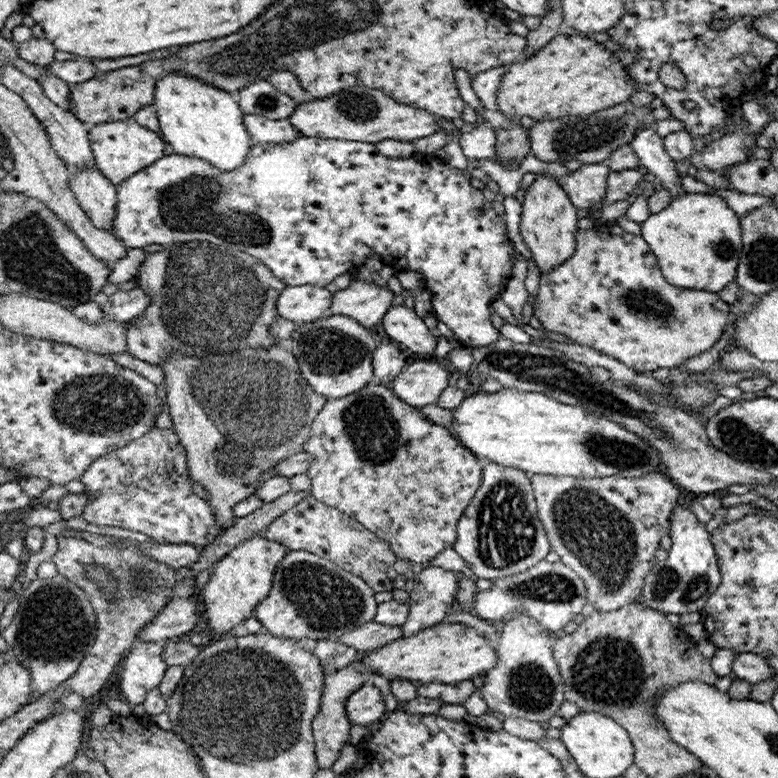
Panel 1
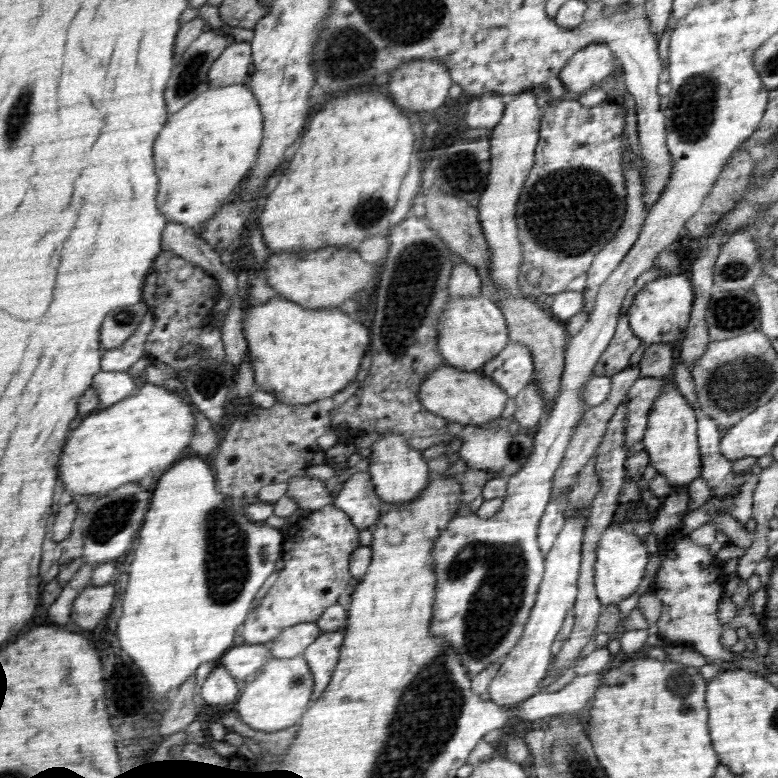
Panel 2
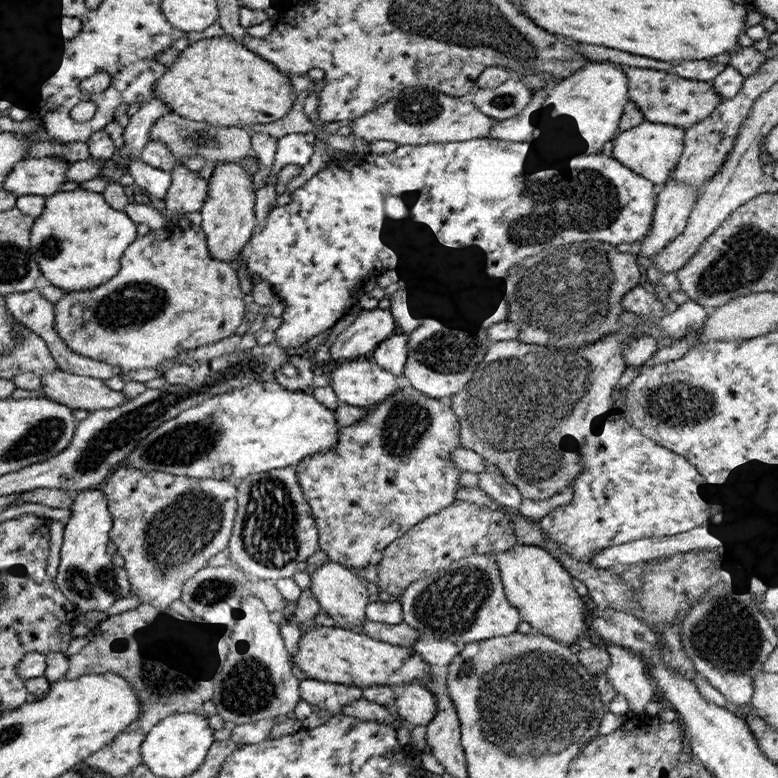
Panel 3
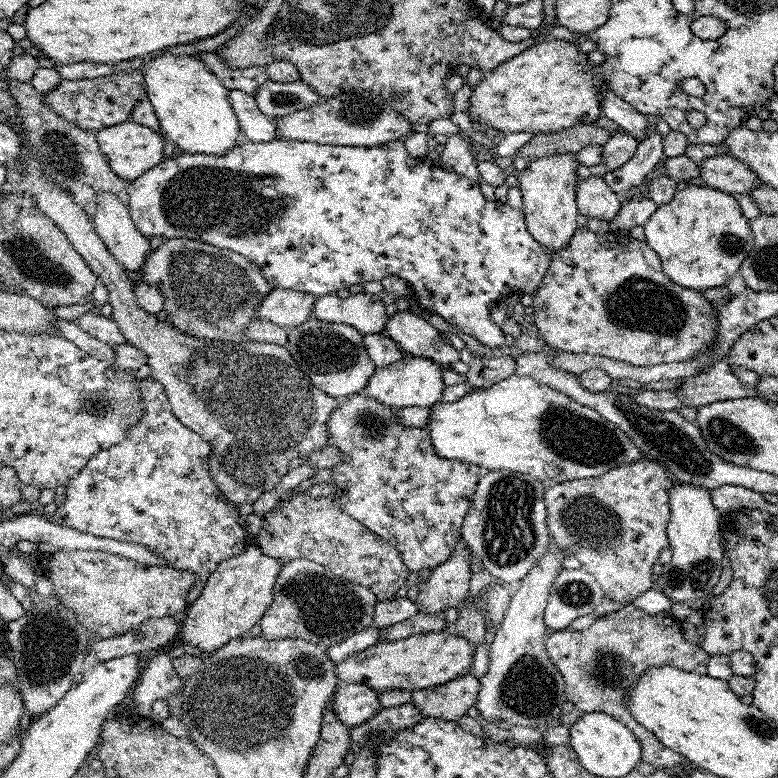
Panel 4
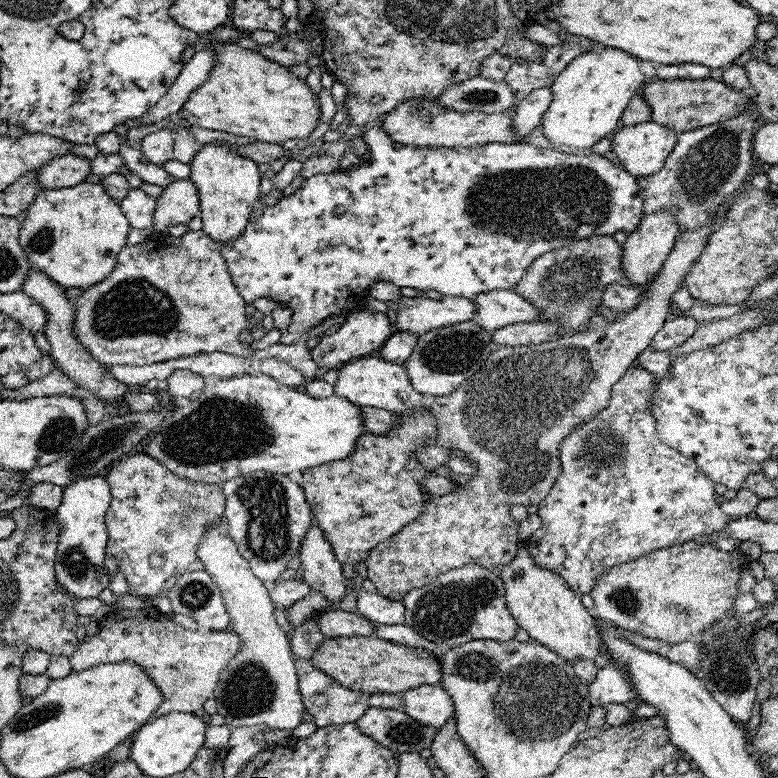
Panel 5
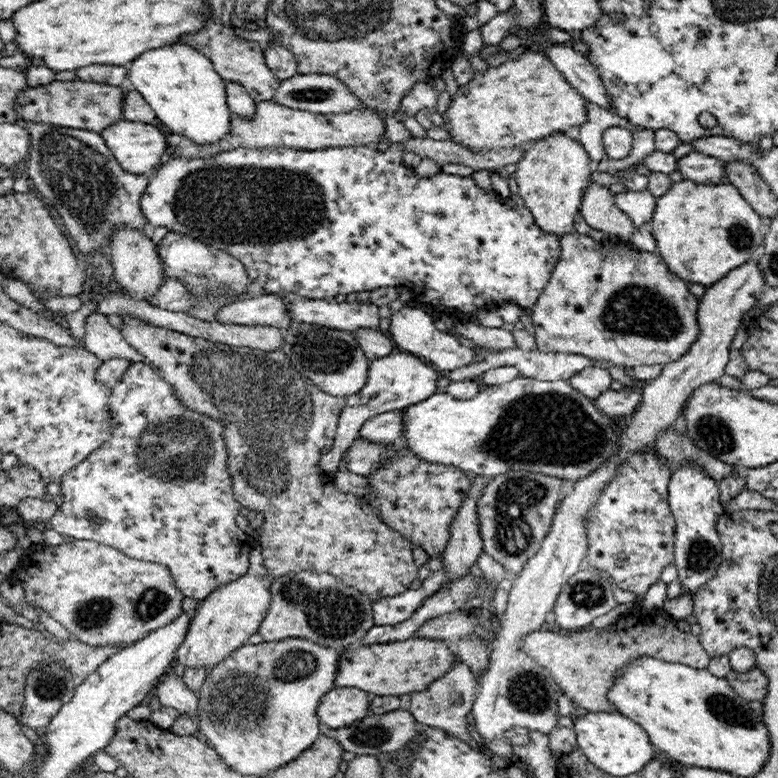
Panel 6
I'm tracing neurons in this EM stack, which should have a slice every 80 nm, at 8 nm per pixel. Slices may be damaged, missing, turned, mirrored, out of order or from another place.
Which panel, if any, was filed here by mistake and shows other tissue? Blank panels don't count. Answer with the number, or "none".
2

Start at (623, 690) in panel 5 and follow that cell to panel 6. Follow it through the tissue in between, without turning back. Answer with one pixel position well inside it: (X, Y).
(173, 692)

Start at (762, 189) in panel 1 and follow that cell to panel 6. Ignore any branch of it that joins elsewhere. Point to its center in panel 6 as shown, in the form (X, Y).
(697, 168)

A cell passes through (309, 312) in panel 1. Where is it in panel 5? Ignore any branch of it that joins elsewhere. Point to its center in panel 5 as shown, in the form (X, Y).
(494, 309)

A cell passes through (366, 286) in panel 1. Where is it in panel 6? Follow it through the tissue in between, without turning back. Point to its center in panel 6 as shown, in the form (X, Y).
(348, 317)

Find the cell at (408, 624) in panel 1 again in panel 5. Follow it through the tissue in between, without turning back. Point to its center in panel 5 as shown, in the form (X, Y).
(321, 572)

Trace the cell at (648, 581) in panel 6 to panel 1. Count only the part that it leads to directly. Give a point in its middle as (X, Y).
(607, 528)

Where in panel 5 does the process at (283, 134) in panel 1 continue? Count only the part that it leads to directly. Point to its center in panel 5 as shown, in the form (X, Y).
(527, 113)

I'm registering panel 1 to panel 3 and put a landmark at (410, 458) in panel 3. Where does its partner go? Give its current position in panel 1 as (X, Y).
(367, 458)

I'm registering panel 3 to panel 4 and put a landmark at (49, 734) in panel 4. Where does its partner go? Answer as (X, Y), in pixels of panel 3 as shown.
(728, 734)

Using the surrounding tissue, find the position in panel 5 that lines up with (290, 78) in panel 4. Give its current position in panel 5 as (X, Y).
(487, 78)

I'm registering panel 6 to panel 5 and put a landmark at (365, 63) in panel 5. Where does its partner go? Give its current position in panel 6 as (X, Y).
(412, 63)

